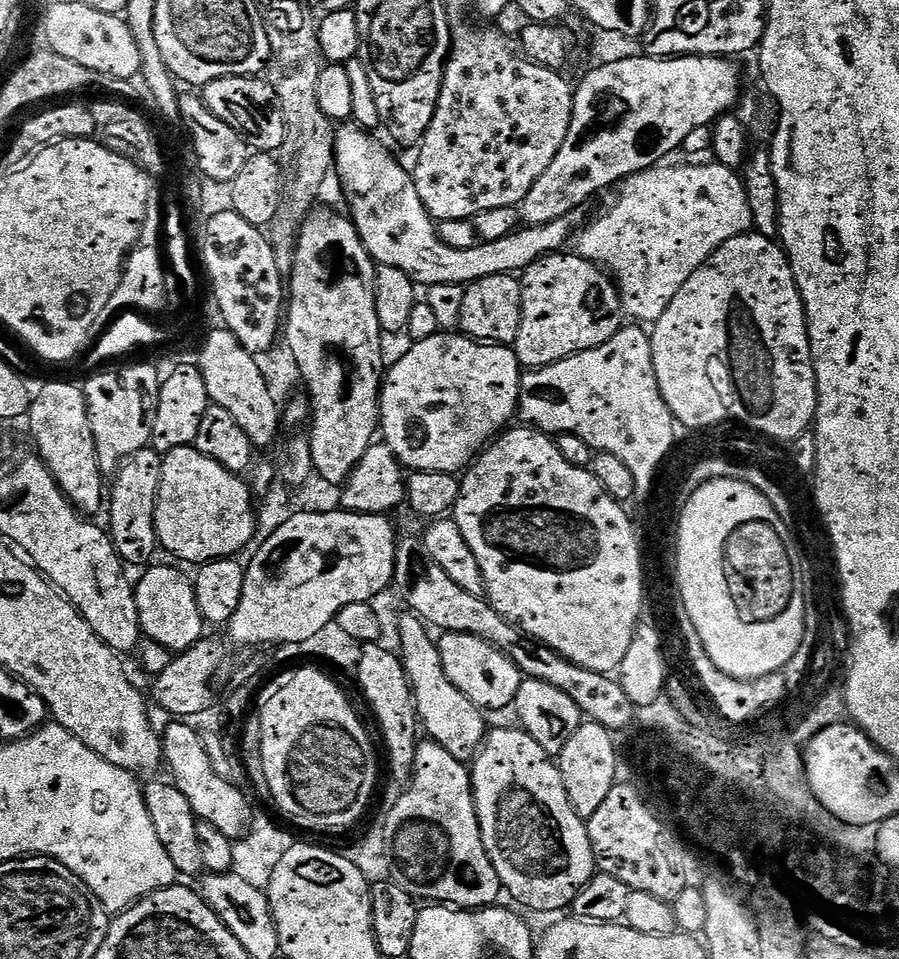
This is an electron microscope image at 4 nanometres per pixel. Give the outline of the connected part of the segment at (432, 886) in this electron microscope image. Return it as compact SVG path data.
M425 739L416 745L412 779L401 792L382 828L392 832L391 857L404 875L403 883L424 902L461 910L493 907L502 896L502 885L482 842L469 765Z

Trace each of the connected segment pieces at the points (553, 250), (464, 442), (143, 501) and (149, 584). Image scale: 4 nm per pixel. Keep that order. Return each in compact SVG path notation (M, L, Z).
M355 122L341 123L336 128L336 141L334 142L336 155L334 172L335 175L340 175L344 196L348 199L349 206L352 207L350 219L356 225L360 241L366 246L373 261L386 268L402 270L417 286L423 286L423 284L429 284L432 288L438 287L439 284L467 286L482 278L523 273L524 269L541 260L543 256L559 253L563 249L560 247L568 239L569 243L577 229L585 223L583 216L585 213L577 210L549 224L529 224L517 228L510 236L477 242L470 250L454 250L454 246L446 246L446 242L442 242L437 221L433 220L426 206L422 206L422 198L418 198L418 190L412 181L411 171L407 167L404 169L374 137L376 136L371 131L365 130Z
M441 330L435 336L415 341L411 345L413 348L393 368L391 365L387 369L384 387L380 389L380 428L382 429L382 440L383 443L390 446L390 450L399 458L401 465L405 469L418 472L422 470L438 470L439 472L451 472L453 474L459 473L471 465L472 461L484 451L489 441L499 436L501 432L509 427L510 421L508 419L511 416L515 417L517 415L520 403L522 365L520 359L516 357L515 351L503 344L486 344L473 340L471 336L453 332Z
M150 446L138 450L120 465L110 484L110 499L106 504L112 545L125 565L153 563L152 555L158 552L156 538L156 499L162 478L162 456Z
M158 564L149 567L145 571L149 572L134 584L140 631L147 639L179 654L187 648L193 648L199 640L205 639L206 621L198 610L195 583L189 577L187 580L178 569L171 568L168 564Z

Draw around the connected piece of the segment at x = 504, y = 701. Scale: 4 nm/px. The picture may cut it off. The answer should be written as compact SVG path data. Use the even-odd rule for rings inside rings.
M445 632L439 637L442 666L446 670L446 678L470 698L481 710L488 708L511 709L516 703L518 686L522 679L520 668L502 650L498 650L490 642L465 632Z

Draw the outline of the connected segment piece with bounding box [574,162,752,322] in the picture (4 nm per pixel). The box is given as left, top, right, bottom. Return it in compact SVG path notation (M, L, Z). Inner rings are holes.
M711 163L690 166L662 164L628 177L619 185L620 197L613 202L612 209L601 220L594 221L592 225L589 223L575 237L575 251L579 256L600 265L615 280L624 311L636 319L633 321L655 322L662 318L666 306L670 306L674 294L682 290L686 278L701 268L726 241L743 236L752 228L750 202L741 173L722 163Z

